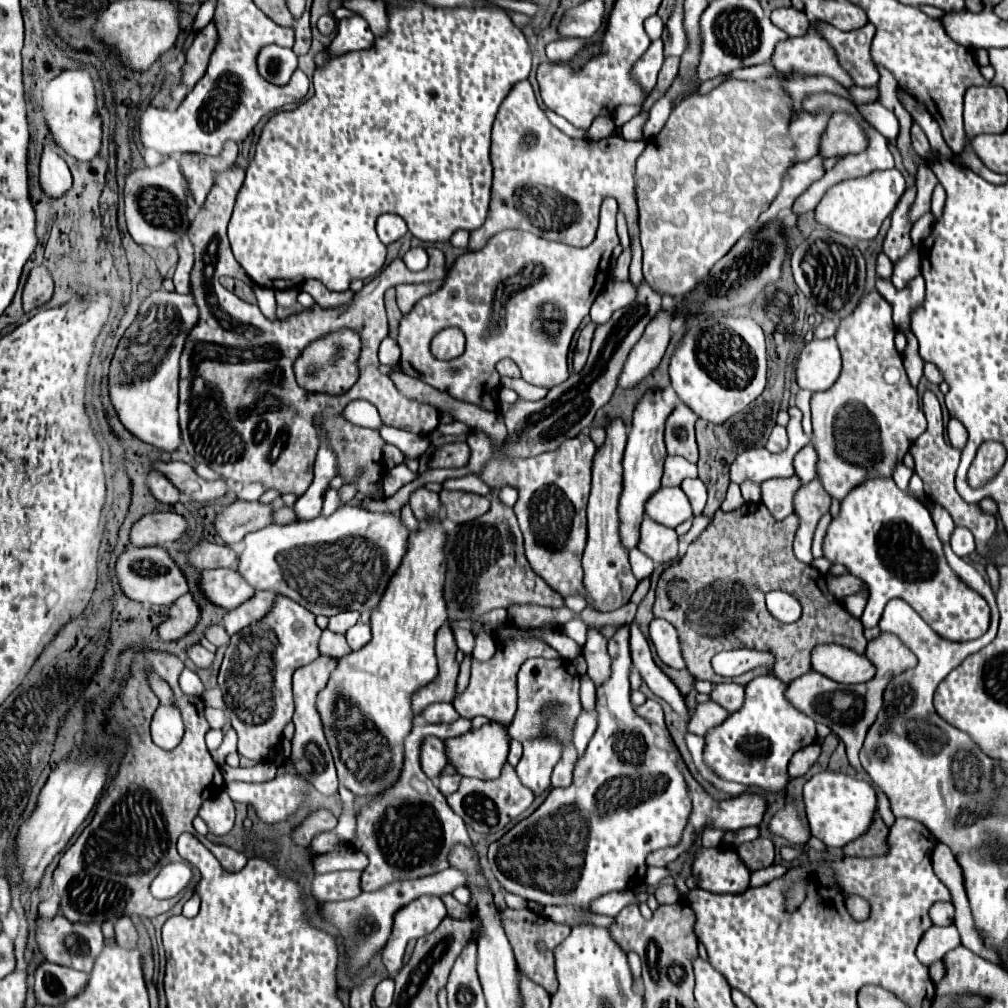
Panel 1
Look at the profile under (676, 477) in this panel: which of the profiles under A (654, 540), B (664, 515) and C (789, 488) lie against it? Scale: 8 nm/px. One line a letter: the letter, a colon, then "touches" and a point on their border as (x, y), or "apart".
A: apart
B: touches (670, 486)
C: apart

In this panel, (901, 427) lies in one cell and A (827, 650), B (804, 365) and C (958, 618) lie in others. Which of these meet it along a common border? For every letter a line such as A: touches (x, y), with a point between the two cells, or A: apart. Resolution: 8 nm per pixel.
A: apart
B: touches (841, 367)
C: touches (864, 482)

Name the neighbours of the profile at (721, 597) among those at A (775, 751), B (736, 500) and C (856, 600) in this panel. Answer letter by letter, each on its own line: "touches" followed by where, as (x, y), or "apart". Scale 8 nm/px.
A: touches (771, 673)
B: touches (732, 509)
C: touches (849, 611)

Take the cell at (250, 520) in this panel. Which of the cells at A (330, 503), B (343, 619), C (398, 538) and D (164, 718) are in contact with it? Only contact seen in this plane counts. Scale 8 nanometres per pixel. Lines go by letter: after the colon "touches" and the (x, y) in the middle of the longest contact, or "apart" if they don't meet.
A: apart
B: apart
C: touches (256, 531)
D: apart

